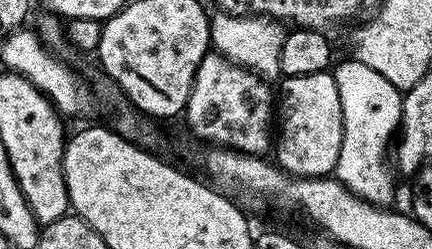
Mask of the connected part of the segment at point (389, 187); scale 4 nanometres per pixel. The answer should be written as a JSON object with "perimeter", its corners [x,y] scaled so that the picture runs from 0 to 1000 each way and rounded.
{"perimeter":[[[808,237],[782,261],[773,305],[782,398],[792,414],[792,590],[782,606],[775,723],[789,727],[819,787],[859,823],[905,827],[917,743],[907,731],[910,667],[898,667],[898,578],[910,578],[928,514],[928,361],[917,357],[903,317],[875,301],[866,269],[847,269],[836,245]]]}

